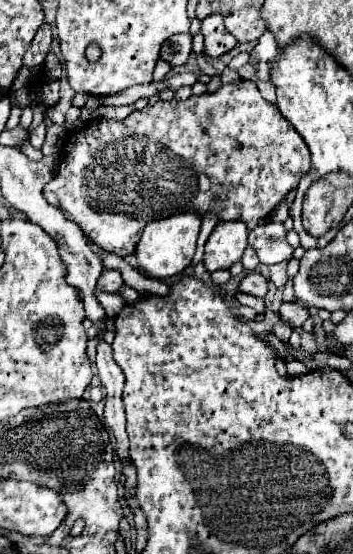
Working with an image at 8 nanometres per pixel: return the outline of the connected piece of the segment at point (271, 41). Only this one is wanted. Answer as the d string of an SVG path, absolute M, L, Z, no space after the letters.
M266 31L260 37L258 45L250 51L250 57L258 57L258 77L262 81L268 81L268 67L270 67L270 61L274 57L274 53L278 53L276 37L270 31Z

